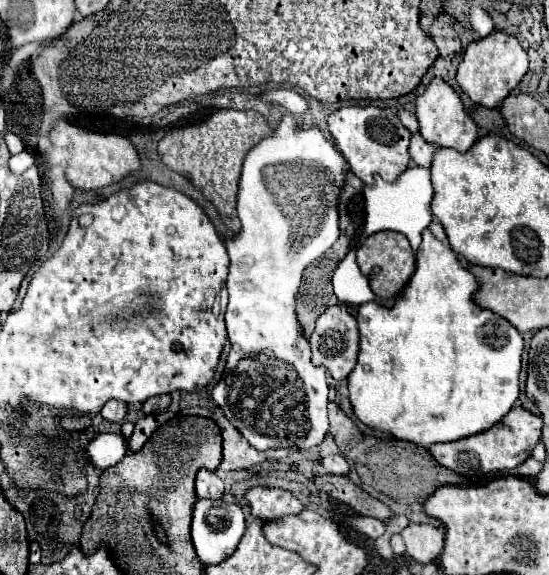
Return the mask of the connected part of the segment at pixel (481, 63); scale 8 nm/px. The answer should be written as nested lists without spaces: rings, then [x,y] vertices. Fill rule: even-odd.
[[[494,30],[490,36],[480,38],[466,48],[456,72],[456,82],[474,104],[480,104],[484,108],[496,108],[528,72],[528,62],[530,60],[526,50],[518,44],[514,36]]]

